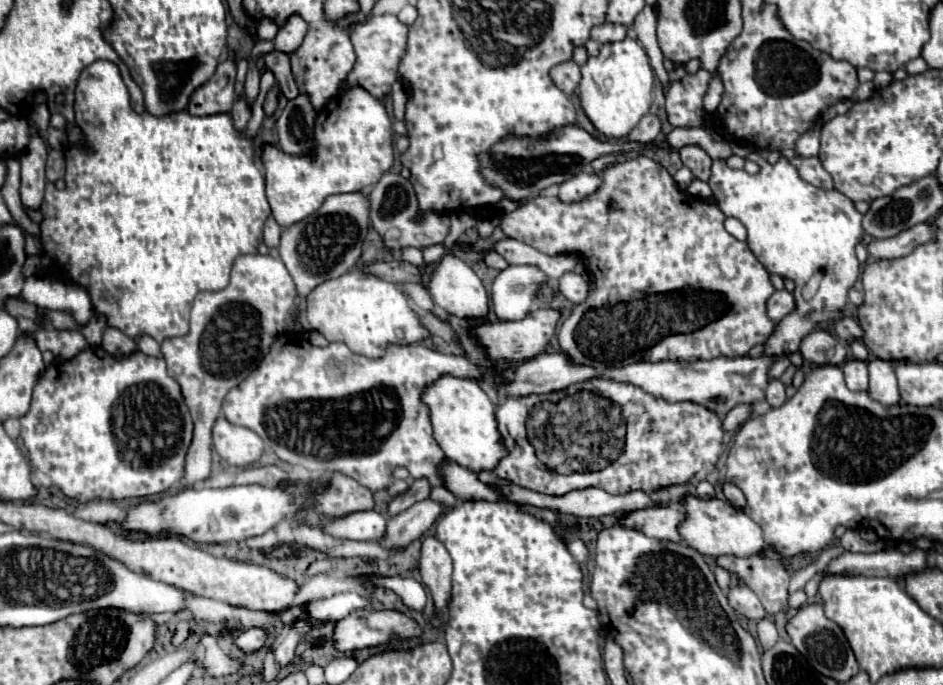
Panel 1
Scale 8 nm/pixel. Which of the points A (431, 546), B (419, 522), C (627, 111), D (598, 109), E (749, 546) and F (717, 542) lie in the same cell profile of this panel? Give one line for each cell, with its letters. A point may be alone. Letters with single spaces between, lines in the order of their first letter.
A
B
C D
E F

